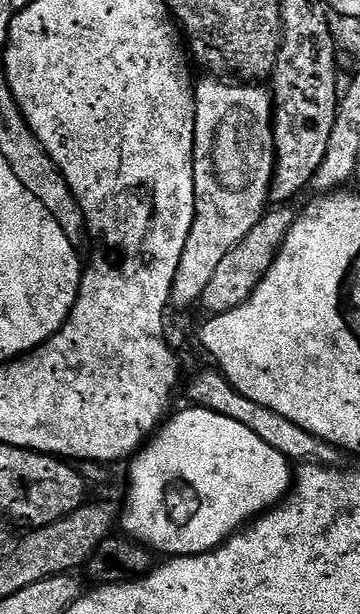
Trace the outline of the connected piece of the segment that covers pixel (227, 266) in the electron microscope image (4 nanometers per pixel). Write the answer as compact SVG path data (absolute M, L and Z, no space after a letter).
M282 205L269 210L260 218L258 225L254 225L254 229L250 229L250 233L246 233L246 237L242 237L242 241L238 241L238 245L234 245L230 253L226 253L226 258L219 263L210 285L206 285L206 293L202 293L199 302L201 308L205 307L212 315L221 315L238 309L252 296L256 286L266 277L270 265L274 265L280 246L296 223L292 209L291 206Z

